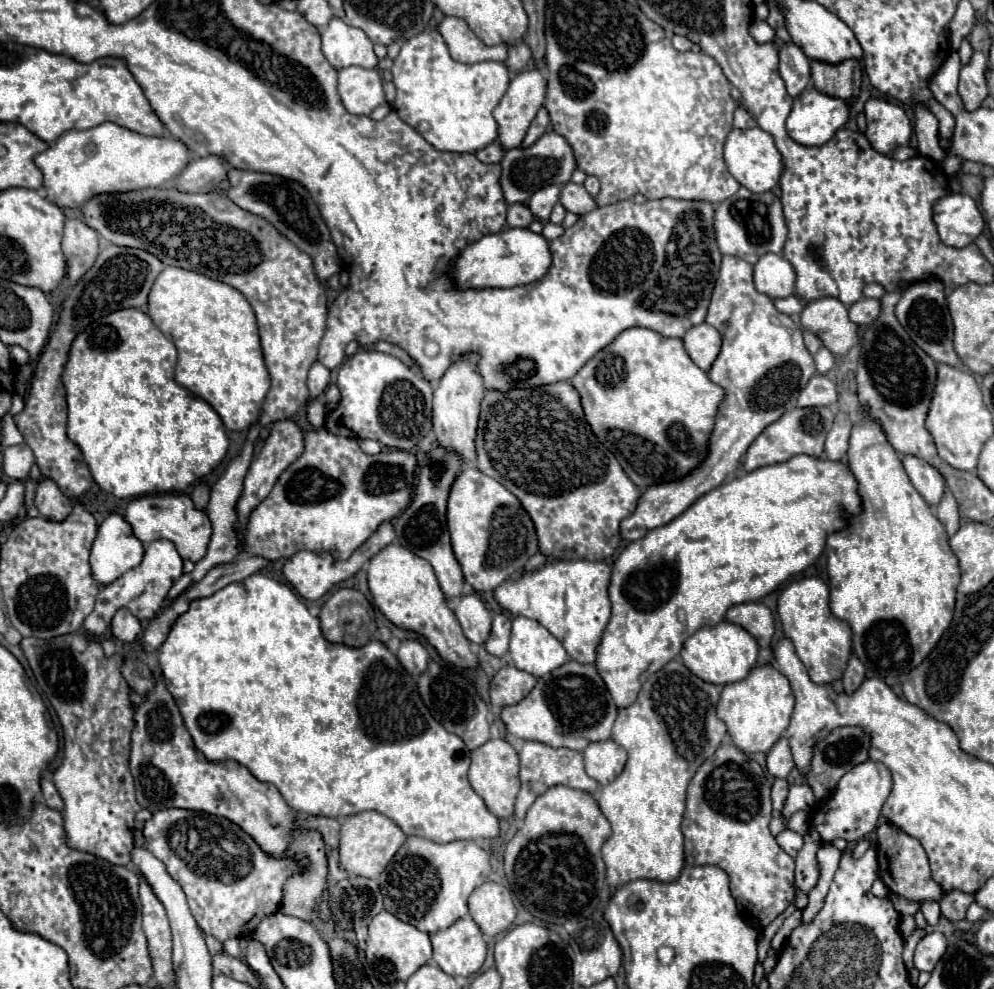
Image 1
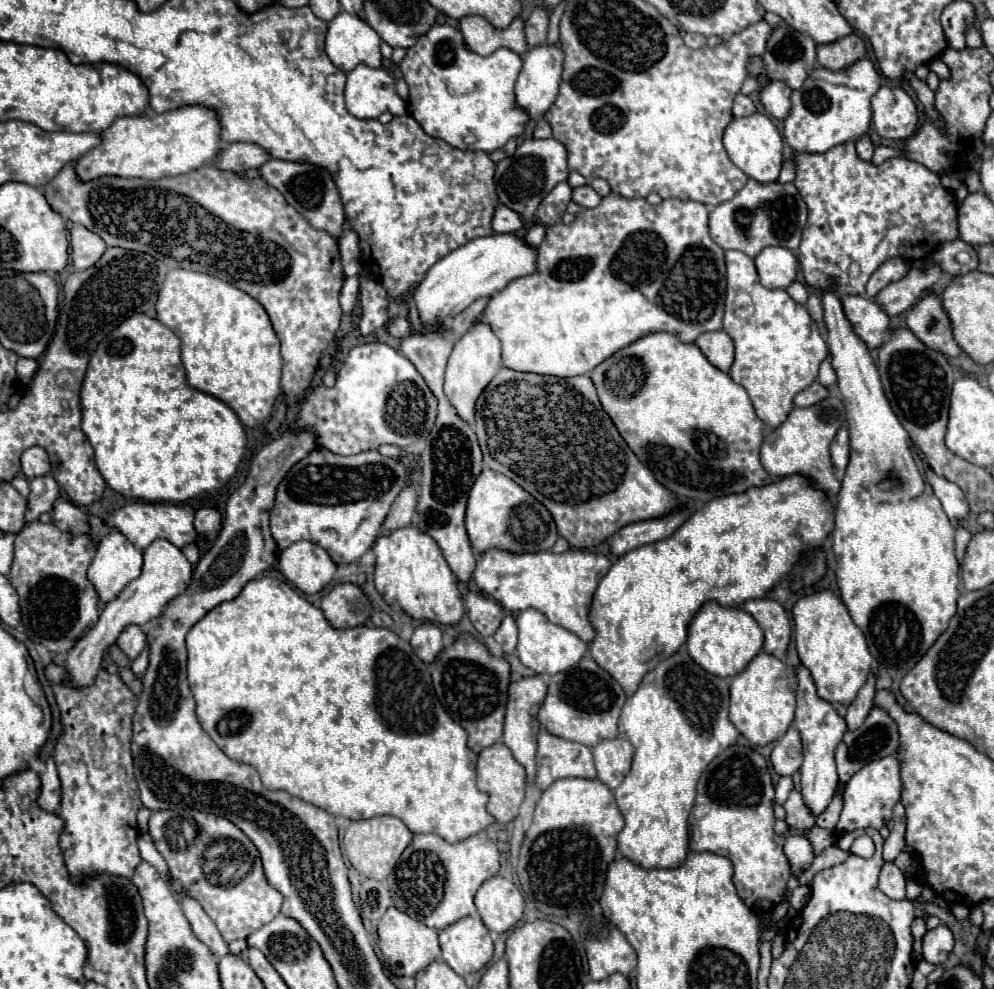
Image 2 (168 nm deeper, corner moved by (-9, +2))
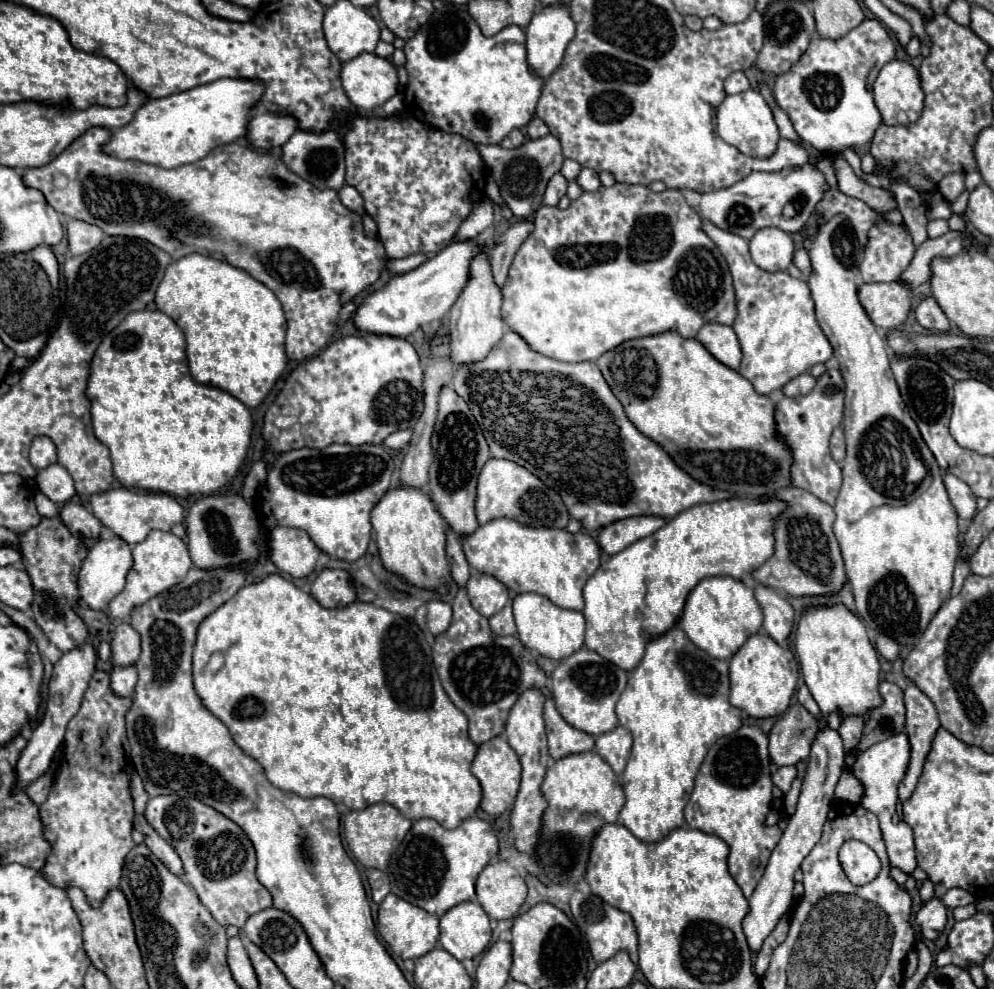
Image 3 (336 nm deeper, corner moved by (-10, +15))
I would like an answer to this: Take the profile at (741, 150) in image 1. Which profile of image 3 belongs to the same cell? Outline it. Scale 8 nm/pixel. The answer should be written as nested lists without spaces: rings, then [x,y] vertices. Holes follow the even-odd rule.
[[[753,89],[725,97],[725,101],[717,109],[717,133],[725,143],[733,145],[743,155],[759,157],[759,159],[771,157],[781,139],[771,107],[767,105],[765,97]]]

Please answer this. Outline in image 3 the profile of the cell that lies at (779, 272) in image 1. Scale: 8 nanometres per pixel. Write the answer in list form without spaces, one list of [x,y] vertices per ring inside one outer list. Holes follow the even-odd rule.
[[[775,227],[759,229],[749,241],[749,249],[753,261],[763,271],[787,271],[787,267],[793,263],[793,239]]]

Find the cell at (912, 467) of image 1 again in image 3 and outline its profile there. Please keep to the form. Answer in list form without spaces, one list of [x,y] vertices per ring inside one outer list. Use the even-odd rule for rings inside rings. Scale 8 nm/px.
[[[945,473],[943,483],[947,487],[949,499],[951,499],[957,515],[963,519],[971,519],[977,511],[977,505],[975,505],[975,495],[971,493],[969,485],[963,483],[959,477],[955,477],[953,473]]]

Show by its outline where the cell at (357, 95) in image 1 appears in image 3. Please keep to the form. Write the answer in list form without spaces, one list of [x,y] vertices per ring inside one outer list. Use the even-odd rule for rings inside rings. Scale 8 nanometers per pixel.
[[[361,53],[343,63],[341,81],[347,97],[359,111],[373,111],[397,93],[395,65],[375,53]]]

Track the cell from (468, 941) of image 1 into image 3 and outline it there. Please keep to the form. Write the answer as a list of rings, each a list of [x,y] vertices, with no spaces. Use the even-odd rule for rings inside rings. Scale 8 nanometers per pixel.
[[[465,901],[441,915],[439,941],[459,961],[481,955],[491,941],[491,925],[483,907],[475,901]]]

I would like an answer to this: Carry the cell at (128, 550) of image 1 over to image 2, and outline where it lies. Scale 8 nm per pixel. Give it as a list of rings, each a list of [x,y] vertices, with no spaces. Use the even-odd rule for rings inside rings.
[[[112,530],[100,540],[96,556],[88,568],[88,580],[92,582],[98,604],[106,606],[114,600],[128,582],[140,576],[142,552],[134,548],[118,530]]]

